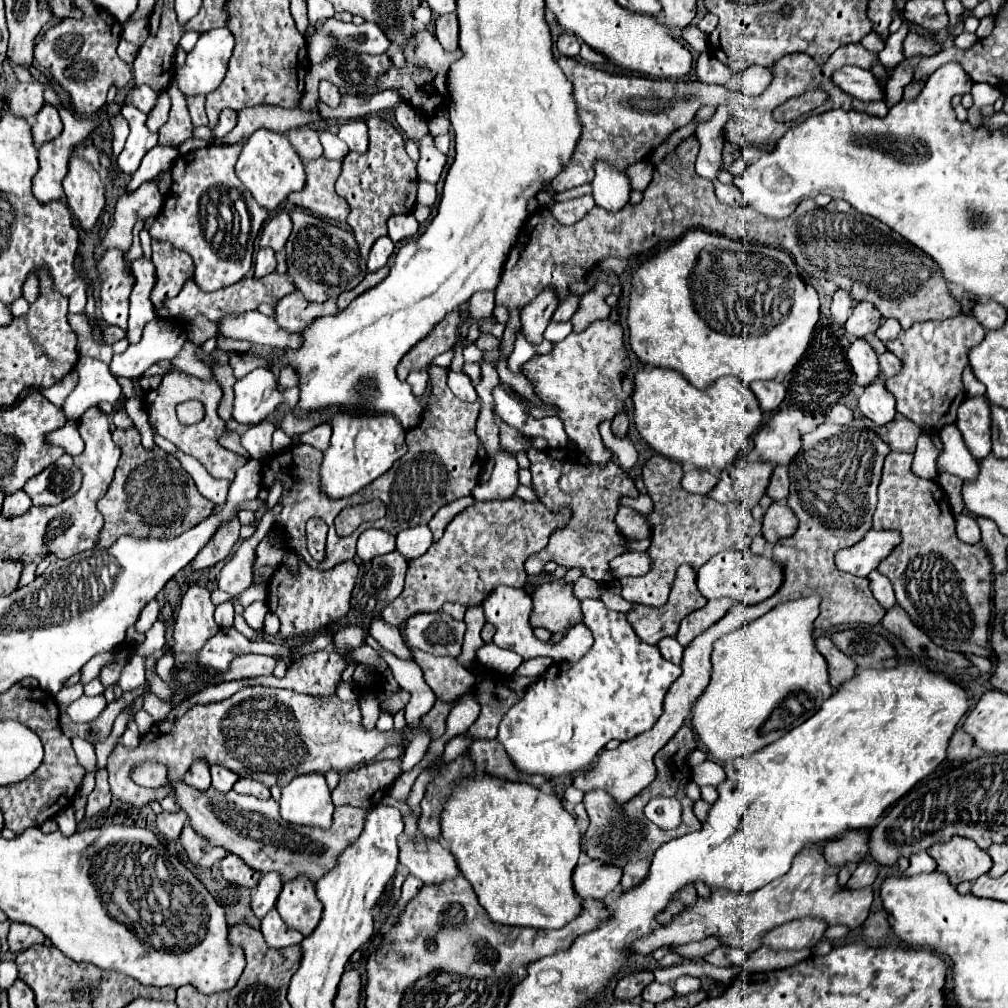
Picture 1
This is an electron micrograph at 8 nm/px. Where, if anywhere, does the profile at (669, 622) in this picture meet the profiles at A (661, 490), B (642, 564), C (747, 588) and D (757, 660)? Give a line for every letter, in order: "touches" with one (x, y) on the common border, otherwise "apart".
A: touches (670, 588)
B: apart
C: touches (698, 588)
D: apart

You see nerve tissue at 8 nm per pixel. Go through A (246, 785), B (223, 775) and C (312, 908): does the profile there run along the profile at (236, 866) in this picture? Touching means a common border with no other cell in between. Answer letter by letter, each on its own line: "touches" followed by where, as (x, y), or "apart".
A: apart
B: apart
C: apart

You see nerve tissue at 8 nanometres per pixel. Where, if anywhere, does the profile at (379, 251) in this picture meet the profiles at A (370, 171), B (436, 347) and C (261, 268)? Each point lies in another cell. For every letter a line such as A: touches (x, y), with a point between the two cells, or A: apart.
A: touches (373, 244)
B: apart
C: apart

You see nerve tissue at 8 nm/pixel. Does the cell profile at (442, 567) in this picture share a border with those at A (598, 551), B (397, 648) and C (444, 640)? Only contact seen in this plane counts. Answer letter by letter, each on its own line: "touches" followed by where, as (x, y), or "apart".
A: touches (552, 534)
B: touches (387, 622)
C: touches (420, 612)

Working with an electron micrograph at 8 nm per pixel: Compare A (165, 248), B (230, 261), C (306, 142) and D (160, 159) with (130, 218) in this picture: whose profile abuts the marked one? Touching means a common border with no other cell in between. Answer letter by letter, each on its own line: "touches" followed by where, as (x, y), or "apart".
A: apart
B: touches (161, 206)
C: apart
D: touches (139, 185)

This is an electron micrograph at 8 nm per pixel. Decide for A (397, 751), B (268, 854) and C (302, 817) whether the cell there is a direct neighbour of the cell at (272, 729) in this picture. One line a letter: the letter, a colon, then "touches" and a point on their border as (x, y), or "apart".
A: touches (375, 755)
B: touches (149, 787)
C: touches (301, 774)

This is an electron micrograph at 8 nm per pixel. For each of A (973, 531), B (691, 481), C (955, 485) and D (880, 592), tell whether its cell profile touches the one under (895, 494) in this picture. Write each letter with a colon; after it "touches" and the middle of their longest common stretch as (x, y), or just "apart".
A: touches (967, 543)
B: apart
C: touches (946, 498)
D: touches (889, 582)

